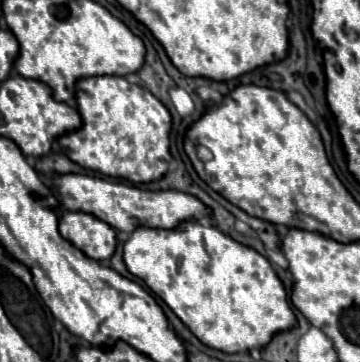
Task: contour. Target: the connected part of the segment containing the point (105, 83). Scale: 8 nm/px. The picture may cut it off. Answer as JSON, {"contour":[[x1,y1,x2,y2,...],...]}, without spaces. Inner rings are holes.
{"contour":[[98,75,76,83,76,101,82,117,82,127,58,139,58,149,64,155,68,155,74,163,78,163,84,169,92,169,108,177,122,177,132,183,150,183,164,177,164,173,168,171,168,161,172,159,170,155,172,115,148,89,130,85,124,77]]}

